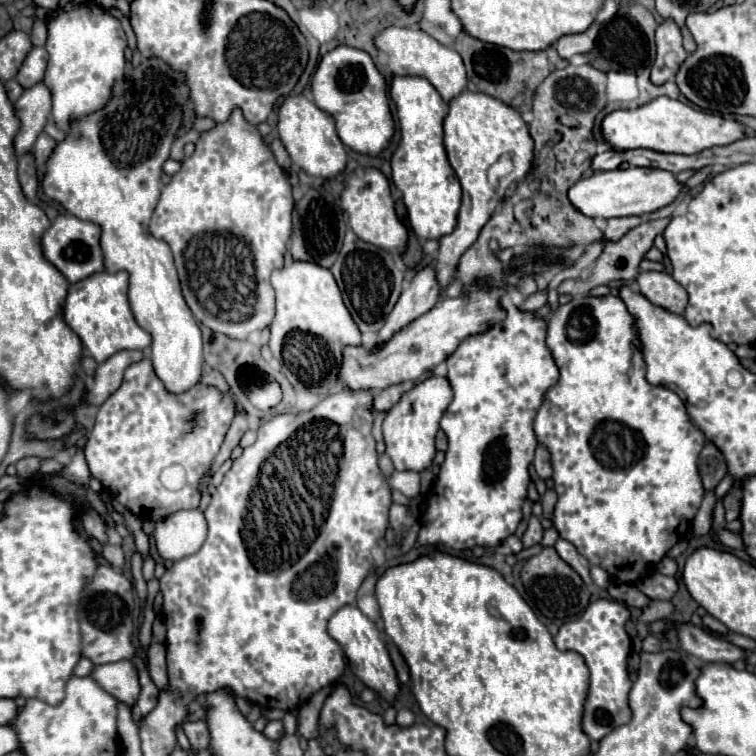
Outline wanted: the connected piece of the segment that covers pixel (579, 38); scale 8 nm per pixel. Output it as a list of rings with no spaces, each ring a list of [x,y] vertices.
[[[593,22],[589,26],[589,30],[581,32],[581,34],[567,34],[567,36],[561,36],[557,42],[555,42],[555,48],[559,52],[561,58],[571,58],[573,54],[587,54],[591,48],[593,48],[593,42],[595,42],[595,36],[599,32],[599,22]]]

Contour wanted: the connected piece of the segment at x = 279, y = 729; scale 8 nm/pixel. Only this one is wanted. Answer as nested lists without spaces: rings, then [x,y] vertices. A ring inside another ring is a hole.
[[[271,720],[265,730],[263,730],[263,736],[267,736],[269,740],[279,740],[283,736],[283,724],[281,720]]]

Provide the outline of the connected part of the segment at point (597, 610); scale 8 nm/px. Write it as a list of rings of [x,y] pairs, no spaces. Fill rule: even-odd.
[[[597,600],[587,606],[579,620],[567,622],[559,628],[555,636],[555,646],[559,650],[573,650],[585,658],[591,672],[589,694],[583,706],[581,728],[591,740],[601,740],[611,730],[627,724],[631,720],[631,710],[627,696],[631,690],[631,678],[627,674],[627,656],[632,653],[631,639],[625,632],[629,620],[629,610],[615,600]]]

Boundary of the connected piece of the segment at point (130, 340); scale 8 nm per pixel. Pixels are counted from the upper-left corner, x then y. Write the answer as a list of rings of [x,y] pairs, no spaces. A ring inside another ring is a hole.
[[[97,272],[69,286],[65,302],[65,322],[77,332],[87,352],[95,362],[105,362],[119,350],[145,350],[151,344],[151,334],[139,328],[127,300],[127,272]]]

